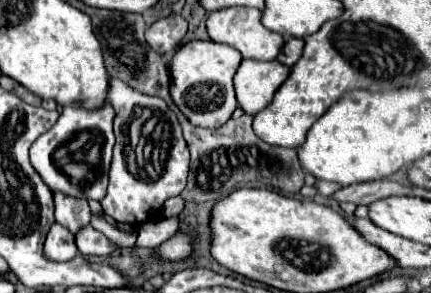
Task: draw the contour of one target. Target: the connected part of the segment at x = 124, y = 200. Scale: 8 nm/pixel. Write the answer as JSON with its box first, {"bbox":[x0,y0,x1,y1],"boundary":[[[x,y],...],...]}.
{"bbox":[101,79,189,225],"boundary":[[[119,79],[109,81],[107,101],[115,107],[115,149],[109,171],[107,195],[101,199],[103,213],[117,223],[139,225],[159,215],[169,197],[181,195],[189,173],[189,147],[177,115],[161,97],[145,95]]]}

